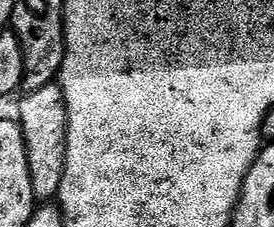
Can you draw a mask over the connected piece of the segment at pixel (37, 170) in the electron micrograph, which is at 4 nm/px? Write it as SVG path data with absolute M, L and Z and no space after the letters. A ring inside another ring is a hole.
M55 82L35 92L26 92L18 104L16 119L22 125L28 150L28 174L32 174L32 194L35 201L54 202L58 199L60 182L66 173L66 119L68 106L64 102L61 83Z

